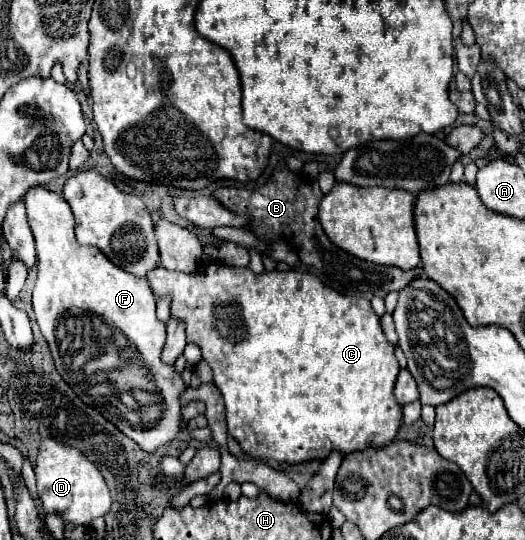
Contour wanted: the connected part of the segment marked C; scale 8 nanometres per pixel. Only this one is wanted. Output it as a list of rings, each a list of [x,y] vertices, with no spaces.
[[[221,262],[203,264],[203,266],[201,266],[201,272],[195,272],[195,274],[171,272],[171,270],[165,270],[163,266],[157,266],[155,270],[151,270],[151,272],[147,274],[147,280],[149,280],[149,284],[151,284],[151,288],[153,288],[153,292],[155,292],[157,296],[169,294],[169,296],[173,298],[173,302],[171,302],[171,316],[175,316],[175,318],[179,318],[179,320],[185,320],[185,324],[187,324],[187,342],[197,344],[197,346],[201,348],[203,360],[213,368],[215,386],[221,390],[223,400],[225,400],[225,408],[227,408],[227,430],[229,430],[229,434],[239,442],[241,450],[243,450],[247,456],[259,458],[259,460],[279,460],[279,462],[291,462],[291,464],[295,464],[295,462],[305,462],[305,460],[325,460],[333,450],[337,450],[337,452],[341,452],[341,454],[347,456],[347,454],[351,454],[351,452],[355,452],[355,450],[365,450],[365,448],[371,448],[371,446],[387,446],[389,442],[395,440],[397,430],[399,430],[399,424],[401,424],[401,418],[403,418],[401,404],[399,404],[399,402],[395,400],[395,396],[393,396],[393,384],[395,384],[397,374],[399,374],[399,364],[397,364],[397,358],[395,358],[395,354],[393,354],[393,350],[395,350],[393,344],[391,344],[391,342],[385,338],[385,334],[383,334],[381,318],[373,312],[371,302],[369,302],[367,298],[349,298],[349,296],[343,296],[343,294],[339,294],[337,290],[325,286],[317,276],[305,274],[305,272],[295,272],[295,270],[291,270],[291,272],[263,272],[263,274],[259,274],[259,276],[255,276],[249,268],[233,268],[233,266],[225,266],[225,264],[221,264]]]

